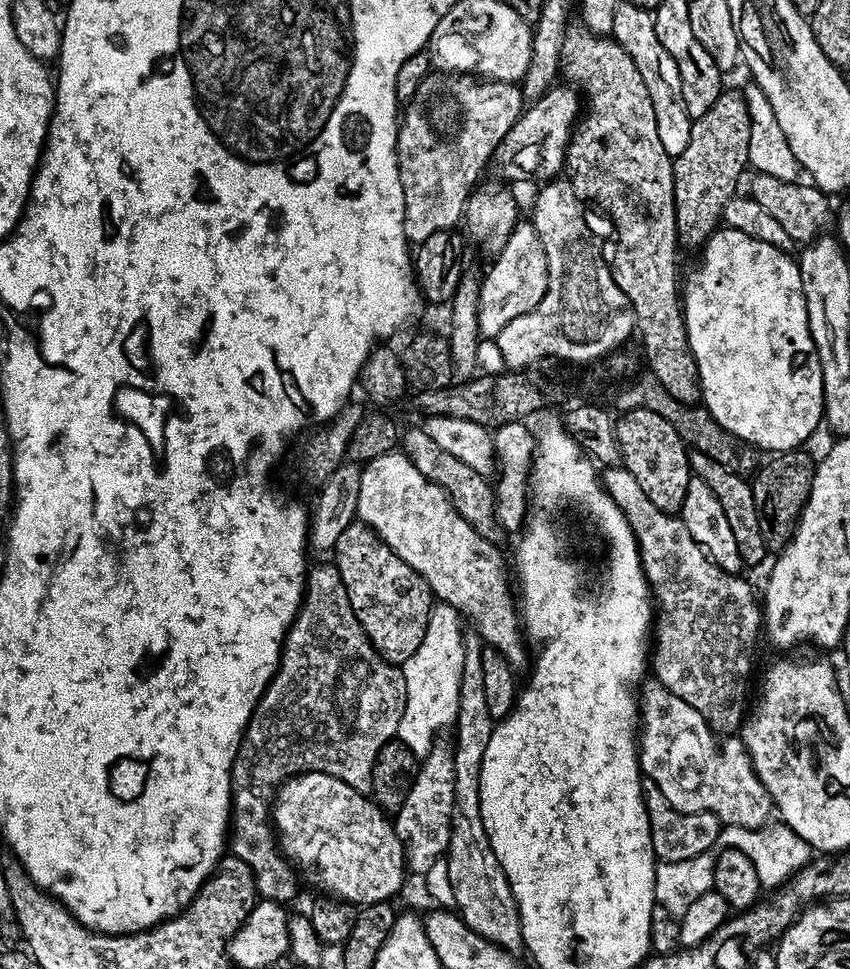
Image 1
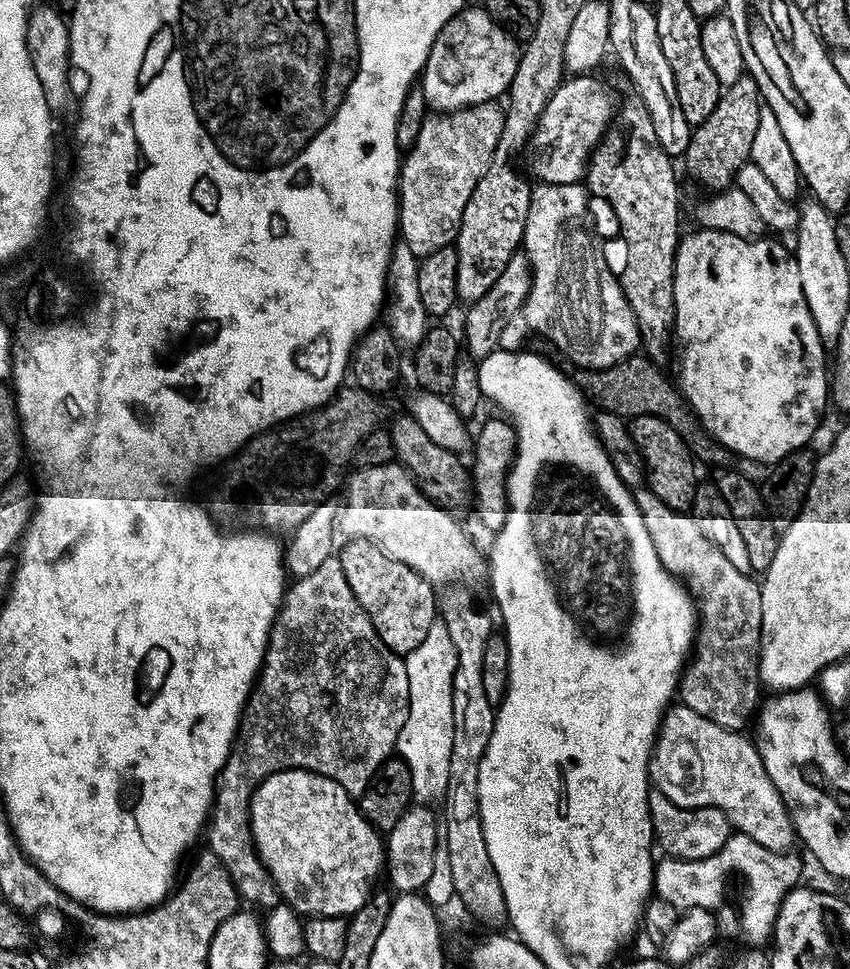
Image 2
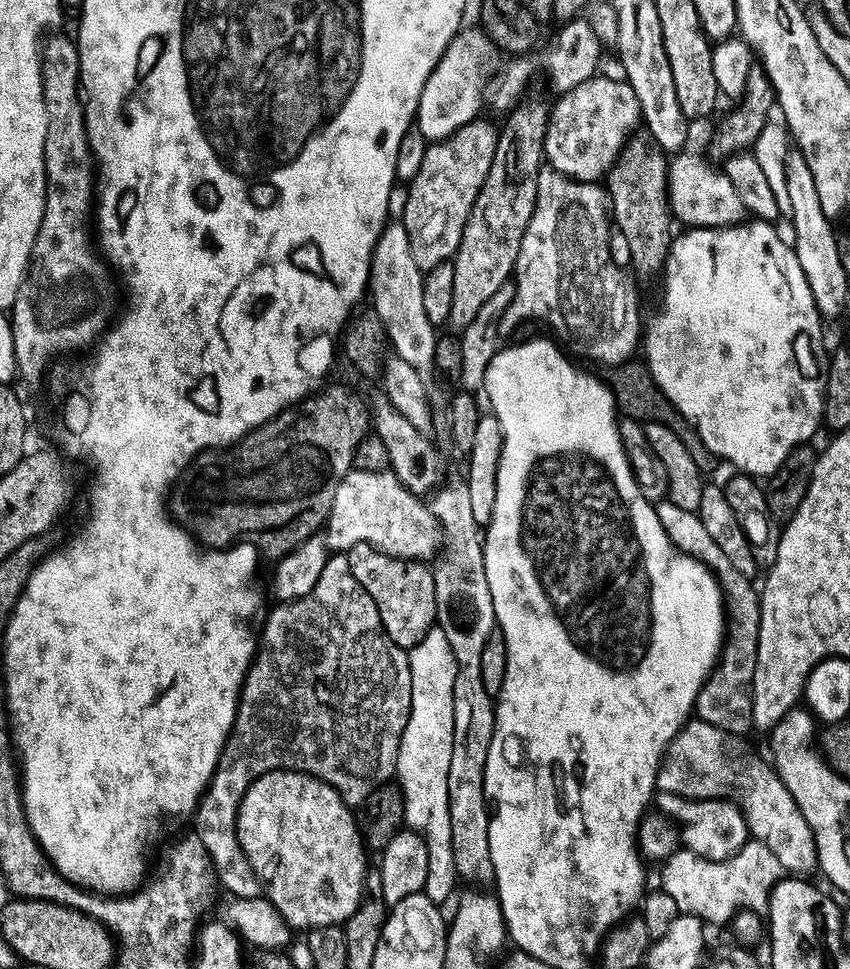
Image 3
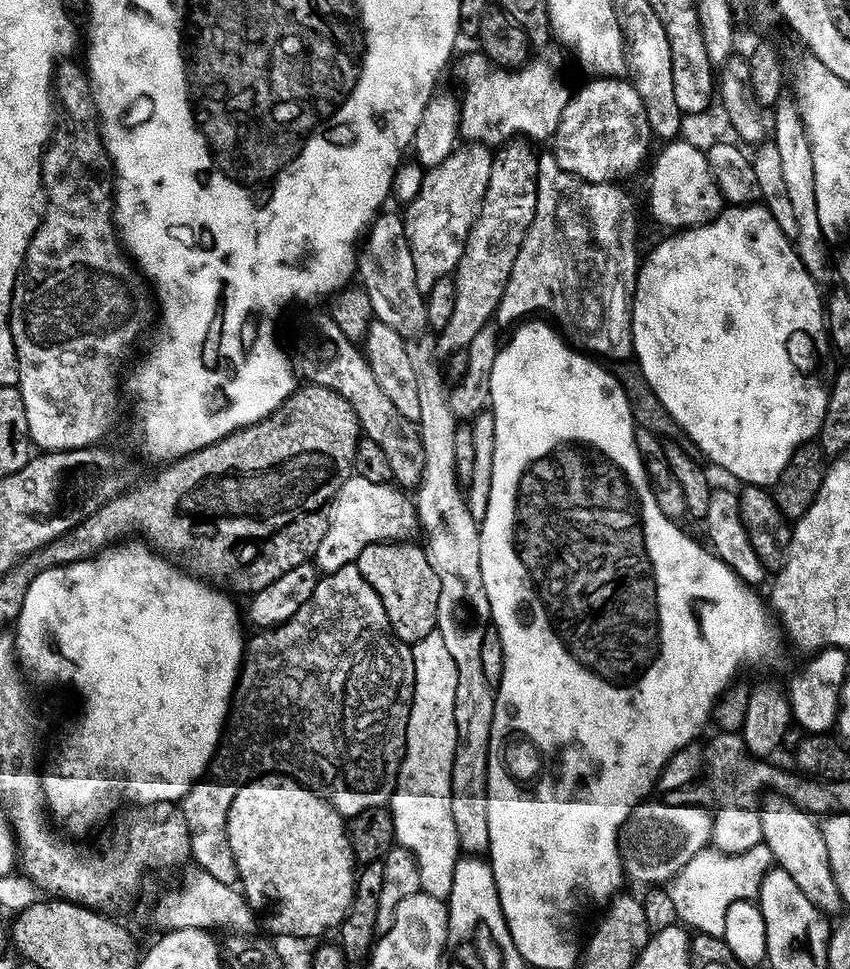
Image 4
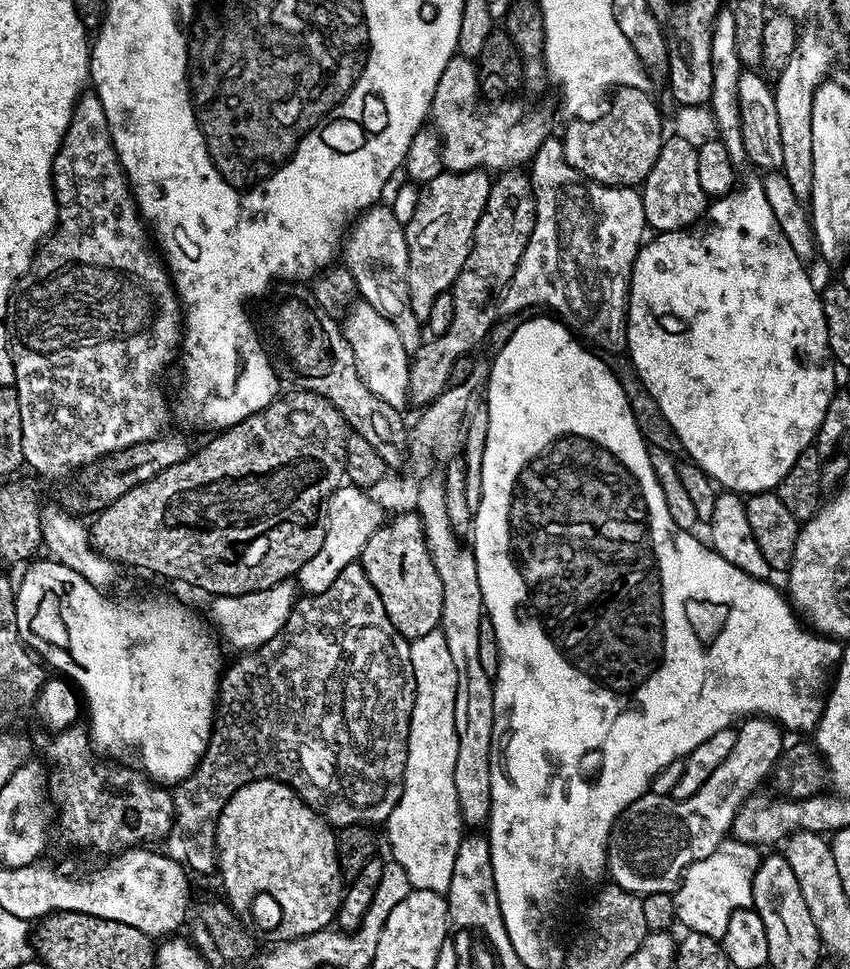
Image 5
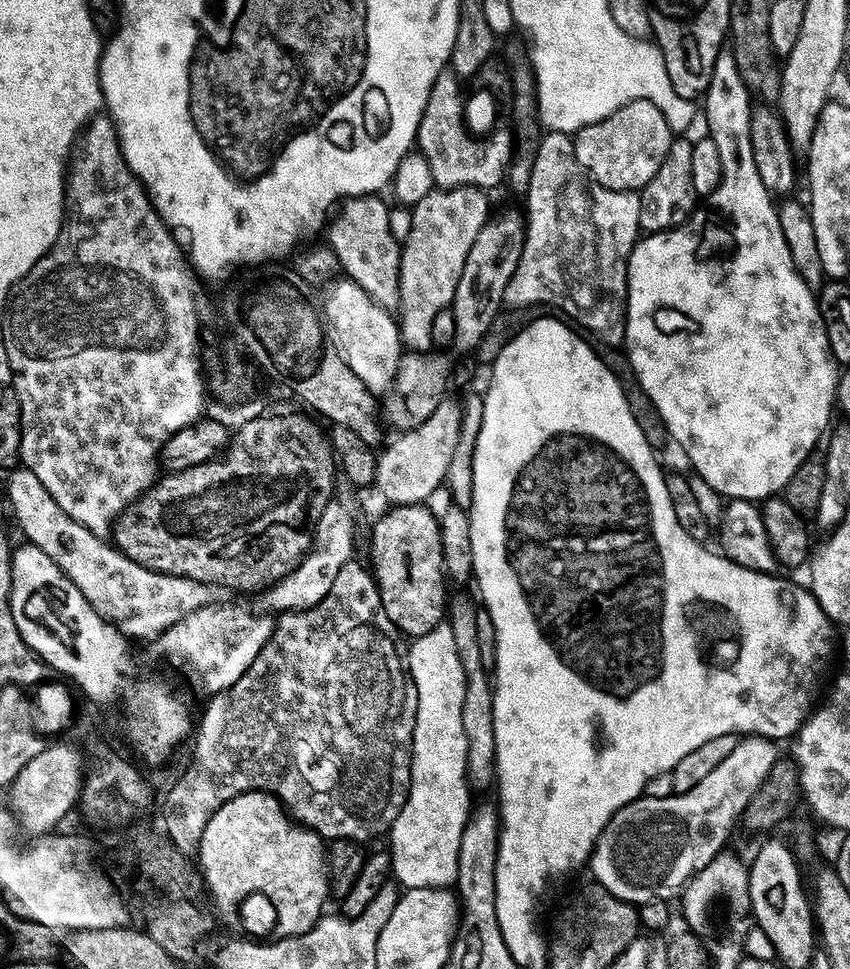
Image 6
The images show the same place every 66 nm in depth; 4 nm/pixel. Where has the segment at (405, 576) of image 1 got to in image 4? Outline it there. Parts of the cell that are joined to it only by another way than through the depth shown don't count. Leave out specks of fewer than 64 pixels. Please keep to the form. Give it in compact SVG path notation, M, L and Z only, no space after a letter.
M416 542L371 544L360 551L354 562L362 578L366 578L366 582L374 586L378 598L382 598L392 632L409 646L436 631L438 614L438 574L434 574L423 547L412 543Z

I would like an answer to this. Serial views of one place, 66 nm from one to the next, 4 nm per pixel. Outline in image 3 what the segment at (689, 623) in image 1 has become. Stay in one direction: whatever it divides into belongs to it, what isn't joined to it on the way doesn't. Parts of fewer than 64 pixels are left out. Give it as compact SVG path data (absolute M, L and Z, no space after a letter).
M663 500L656 504L656 514L659 522L663 524L667 536L680 552L700 560L711 569L713 576L720 583L724 593L726 605L726 635L724 646L721 648L720 659L713 668L707 682L700 688L694 709L697 719L710 722L718 726L725 734L739 736L738 734L753 731L753 698L752 684L754 669L757 665L758 630L761 624L761 608L759 591L749 577L738 573L714 538L702 525L699 515L695 512L679 509L672 501Z

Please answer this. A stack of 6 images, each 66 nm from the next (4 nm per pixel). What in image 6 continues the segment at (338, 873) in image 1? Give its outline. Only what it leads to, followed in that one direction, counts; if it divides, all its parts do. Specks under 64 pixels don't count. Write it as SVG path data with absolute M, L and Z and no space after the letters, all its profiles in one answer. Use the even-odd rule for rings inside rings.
M269 792L238 794L216 811L210 822L206 822L198 864L208 864L208 872L216 872L207 891L216 899L217 906L232 918L248 916L248 927L243 931L252 928L247 934L249 937L256 932L272 932L272 904L276 904L276 912L280 912L280 920L276 920L276 932L280 932L281 940L284 940L284 932L301 936L325 915L324 903L330 900L325 841L311 828L293 822L283 803ZM212 860L240 860L240 864L224 864L224 868L212 868Z

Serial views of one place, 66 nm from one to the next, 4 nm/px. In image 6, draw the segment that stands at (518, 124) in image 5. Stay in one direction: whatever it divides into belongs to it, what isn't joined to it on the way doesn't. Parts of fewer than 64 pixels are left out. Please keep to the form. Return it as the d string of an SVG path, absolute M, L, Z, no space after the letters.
M447 68L440 72L438 78L434 78L434 86L430 90L430 96L427 98L424 107L420 125L416 131L415 147L419 155L426 158L430 166L432 183L437 189L441 188L483 188L493 190L505 179L508 164L512 160L514 151L514 137L511 131L500 130L493 131L483 138L477 138L471 135L464 123L464 105L465 93L460 93L461 77L457 76L452 69Z

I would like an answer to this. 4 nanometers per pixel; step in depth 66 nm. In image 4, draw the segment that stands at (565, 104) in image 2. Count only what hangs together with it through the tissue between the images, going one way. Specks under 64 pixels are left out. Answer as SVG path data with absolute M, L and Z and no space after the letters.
M605 76L589 80L592 80L589 84L571 93L560 125L551 137L551 151L558 166L580 180L595 184L616 182L619 176L638 171L640 163L649 159L648 147L654 143L652 127L646 118L646 106L631 79Z

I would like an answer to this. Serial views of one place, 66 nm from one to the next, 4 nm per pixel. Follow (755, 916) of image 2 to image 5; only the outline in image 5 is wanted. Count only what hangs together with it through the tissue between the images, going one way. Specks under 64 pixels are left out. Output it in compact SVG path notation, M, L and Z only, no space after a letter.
M737 843L734 847L727 848L719 848L714 854L692 863L673 893L679 925L684 925L682 927L687 931L706 934L719 940L726 934L730 914L740 908L751 907L754 874L762 859L757 845Z

